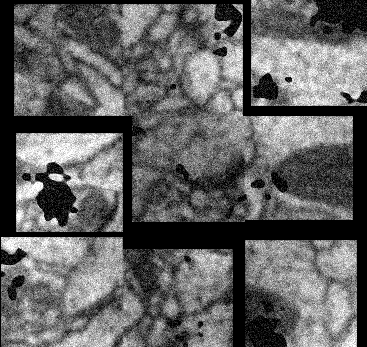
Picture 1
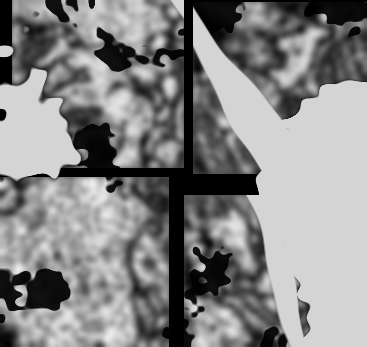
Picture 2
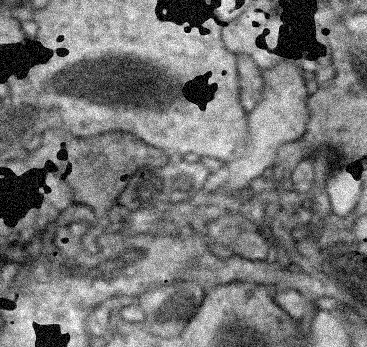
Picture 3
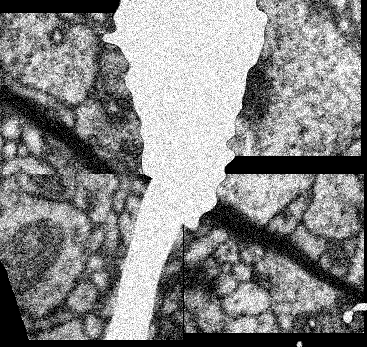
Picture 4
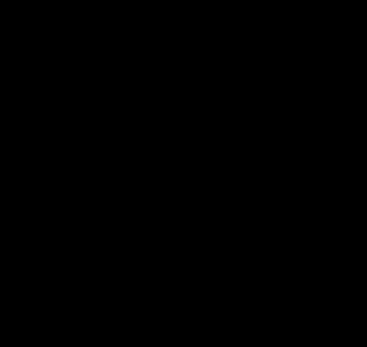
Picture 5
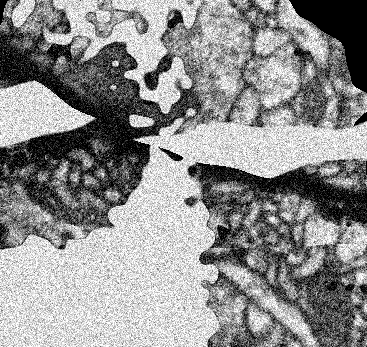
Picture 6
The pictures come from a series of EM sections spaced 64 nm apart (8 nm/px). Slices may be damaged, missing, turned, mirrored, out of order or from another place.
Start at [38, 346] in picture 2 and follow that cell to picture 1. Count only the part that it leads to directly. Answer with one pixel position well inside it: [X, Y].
[329, 139]

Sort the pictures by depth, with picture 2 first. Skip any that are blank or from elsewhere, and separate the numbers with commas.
2, 4, 3, 6, 1

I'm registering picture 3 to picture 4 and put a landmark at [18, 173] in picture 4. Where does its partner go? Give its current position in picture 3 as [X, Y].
[148, 316]

